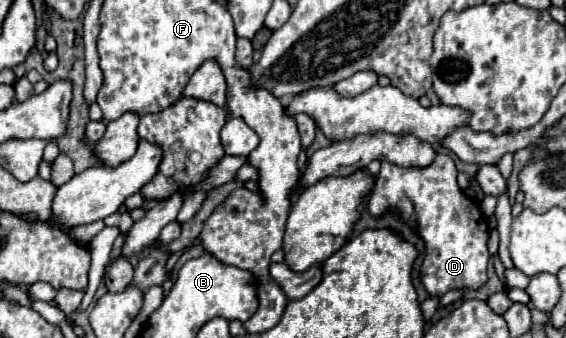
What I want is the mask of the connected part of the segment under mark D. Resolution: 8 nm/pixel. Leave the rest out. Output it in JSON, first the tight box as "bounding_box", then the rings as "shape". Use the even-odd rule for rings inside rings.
{"bounding_box":[368,155,488,295],"shape":[[[436,155],[428,167],[398,167],[384,161],[368,195],[368,211],[380,215],[388,207],[402,211],[402,219],[418,229],[426,243],[426,259],[422,263],[422,283],[430,295],[444,295],[458,287],[478,289],[486,283],[486,249],[488,219],[482,217],[478,203],[468,197],[456,183],[456,165],[448,155]]]}

